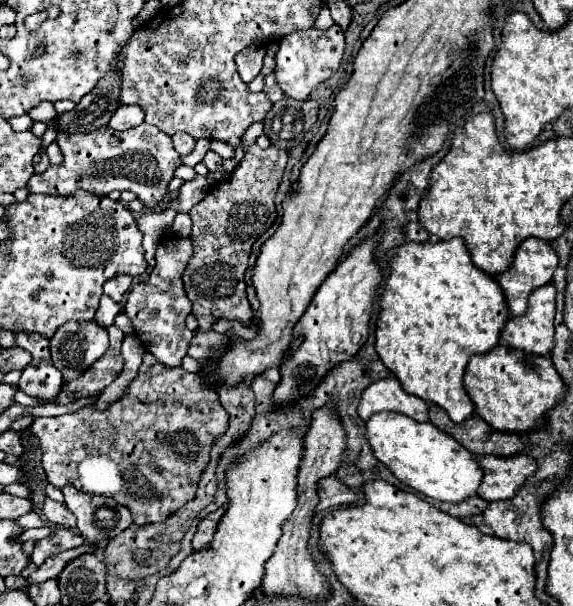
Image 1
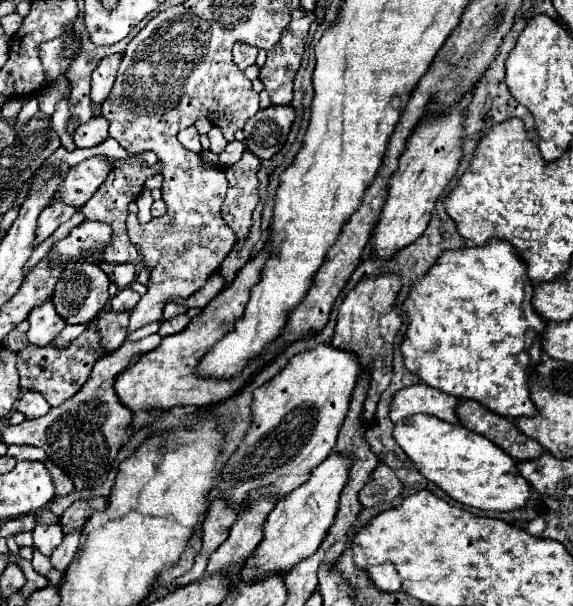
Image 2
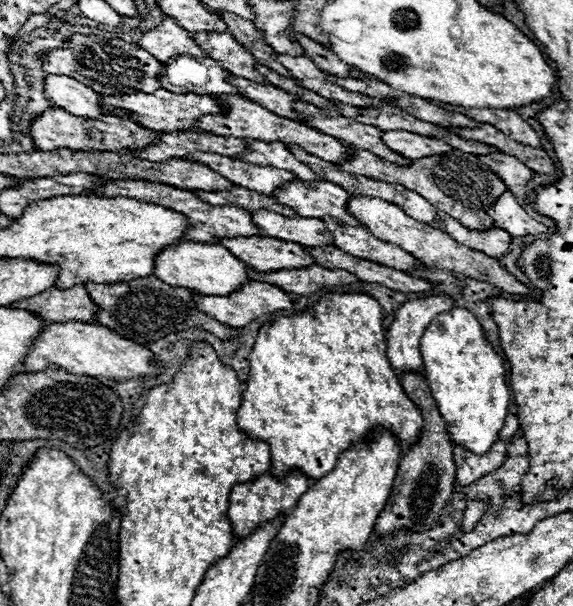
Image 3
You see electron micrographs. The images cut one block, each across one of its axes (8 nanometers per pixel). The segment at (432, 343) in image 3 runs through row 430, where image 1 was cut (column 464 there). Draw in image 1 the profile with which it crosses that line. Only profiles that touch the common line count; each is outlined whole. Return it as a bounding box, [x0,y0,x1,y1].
[366,412,482,502]

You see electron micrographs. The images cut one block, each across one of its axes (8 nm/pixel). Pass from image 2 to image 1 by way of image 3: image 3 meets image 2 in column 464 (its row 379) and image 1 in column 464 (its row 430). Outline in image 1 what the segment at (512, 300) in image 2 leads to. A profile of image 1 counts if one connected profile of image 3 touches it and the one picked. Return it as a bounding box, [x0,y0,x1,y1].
[376,238,508,422]

